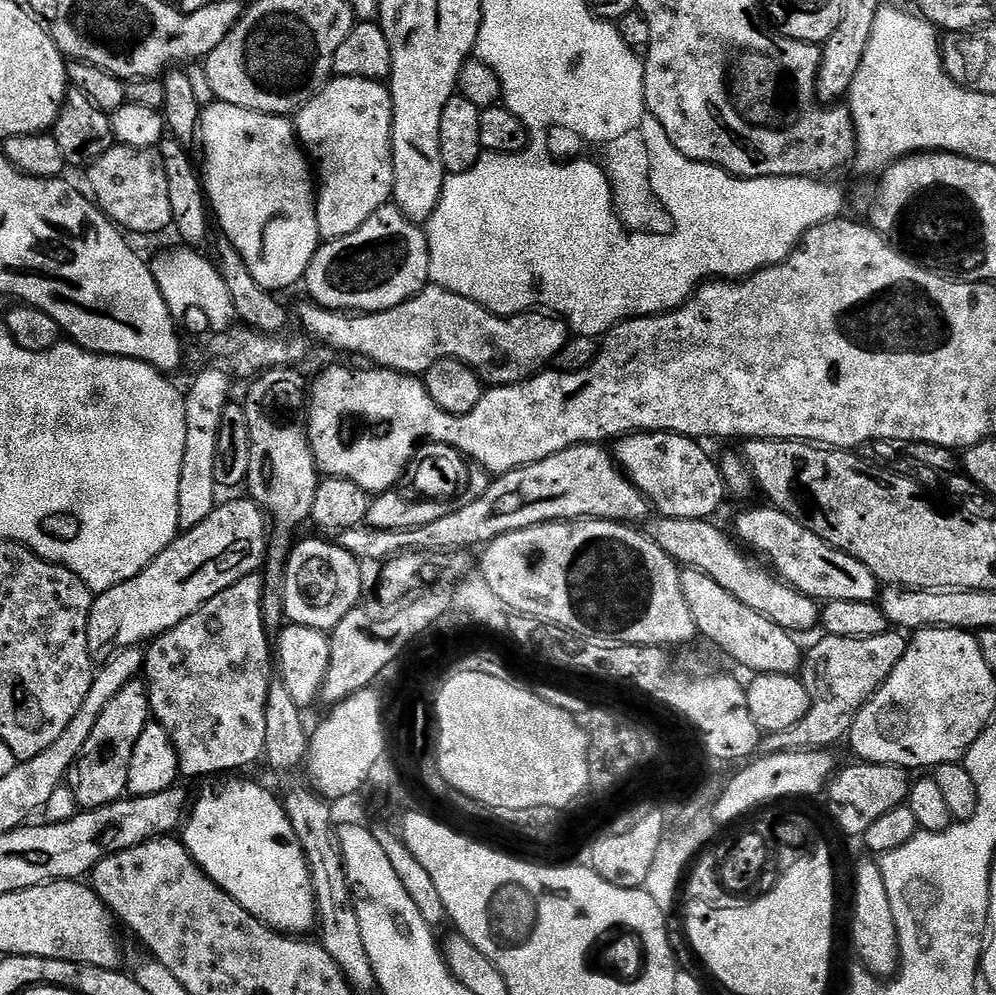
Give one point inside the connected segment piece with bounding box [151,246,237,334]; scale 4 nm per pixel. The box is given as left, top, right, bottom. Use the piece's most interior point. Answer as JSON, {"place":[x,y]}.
{"place":[193,283]}

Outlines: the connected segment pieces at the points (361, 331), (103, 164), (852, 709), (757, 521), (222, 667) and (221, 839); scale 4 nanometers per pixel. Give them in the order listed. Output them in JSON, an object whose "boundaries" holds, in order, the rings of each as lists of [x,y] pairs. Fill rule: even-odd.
{"boundaries":[[[[439,286],[423,288],[414,298],[381,312],[332,312],[318,303],[307,303],[298,305],[296,312],[294,308],[294,316],[295,319],[296,316],[300,319],[301,326],[305,328],[301,329],[315,343],[317,340],[336,352],[349,352],[352,356],[361,356],[362,359],[368,360],[364,362],[369,365],[404,372],[407,376],[419,377],[439,360],[457,360],[475,370],[485,385],[521,384],[537,372],[545,371],[550,362],[555,361],[558,350],[562,350],[562,346],[566,346],[570,339],[567,323],[555,315],[533,310],[519,316],[495,316],[482,306],[478,306],[478,302],[470,302],[470,298],[462,298]]],[[[116,144],[106,150],[102,158],[95,160],[87,172],[88,184],[92,187],[91,199],[113,224],[129,233],[160,232],[163,228],[172,228],[166,166],[156,148],[131,148]]],[[[889,630],[878,634],[877,636],[871,636],[870,638],[842,638],[841,636],[830,636],[827,634],[821,635],[821,640],[813,646],[812,649],[807,649],[806,655],[802,660],[802,679],[806,690],[808,691],[808,697],[810,698],[810,710],[806,710],[806,718],[802,718],[802,722],[798,722],[798,726],[794,726],[790,730],[782,730],[781,732],[774,732],[765,735],[762,740],[762,748],[765,753],[770,752],[806,752],[809,750],[828,750],[836,744],[845,739],[848,735],[848,731],[851,730],[853,722],[856,720],[856,715],[860,713],[860,709],[863,708],[864,703],[867,700],[872,699],[872,695],[877,692],[880,687],[886,682],[886,678],[894,670],[894,666],[898,666],[898,662],[902,662],[902,654],[906,654],[908,649],[909,637],[900,630]]],[[[763,507],[748,508],[738,513],[734,536],[749,553],[760,558],[765,556],[767,567],[785,584],[817,602],[873,602],[877,599],[882,585],[869,568],[858,562],[858,558],[850,558],[850,554],[831,548],[822,538],[818,538],[818,534],[806,530],[806,526],[780,509]]],[[[263,575],[247,576],[222,590],[218,598],[210,598],[210,602],[190,614],[190,618],[178,622],[178,626],[163,632],[147,645],[142,676],[148,686],[149,711],[155,723],[167,730],[176,750],[179,773],[184,778],[238,770],[264,756],[266,698],[274,680],[274,662],[262,614],[263,600]]],[[[232,780],[220,793],[204,792],[191,805],[182,824],[182,843],[194,858],[194,862],[219,888],[226,890],[238,906],[242,906],[267,928],[285,934],[308,934],[317,927],[314,890],[310,882],[310,870],[298,834],[290,826],[283,803],[260,784],[248,780]]]]}

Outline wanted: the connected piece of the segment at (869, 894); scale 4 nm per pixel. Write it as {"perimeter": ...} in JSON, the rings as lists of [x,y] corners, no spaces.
{"perimeter":[[[875,859],[860,860],[856,864],[856,889],[852,892],[852,948],[863,967],[877,978],[895,977],[900,966],[900,943],[894,922],[894,910],[890,910],[890,894],[886,894],[886,882]]]}

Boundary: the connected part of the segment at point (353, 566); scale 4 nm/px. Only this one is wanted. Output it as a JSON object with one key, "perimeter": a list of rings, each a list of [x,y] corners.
{"perimeter":[[[304,540],[288,554],[284,575],[284,615],[291,623],[331,633],[361,603],[364,572],[361,561],[338,542]]]}

